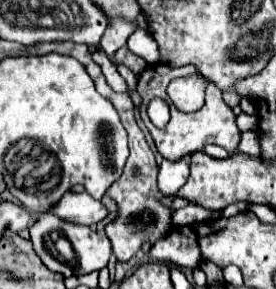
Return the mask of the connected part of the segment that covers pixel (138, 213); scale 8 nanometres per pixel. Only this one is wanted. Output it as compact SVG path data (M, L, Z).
M65 41L65 43L39 43L39 45L33 45L33 47L27 47L27 51L29 51L29 55L45 55L45 53L55 51L59 55L75 57L85 67L85 71L93 79L93 83L97 85L97 91L115 105L115 109L117 109L117 113L121 117L121 123L123 123L123 127L129 133L131 155L129 155L129 159L125 163L123 175L107 191L107 195L113 197L117 201L117 205L119 205L119 217L113 223L109 223L107 229L105 229L105 233L107 233L107 237L109 237L109 241L111 241L111 245L115 249L117 261L129 261L141 249L143 243L155 243L155 241L159 241L161 237L165 237L171 231L171 209L169 209L169 205L173 201L173 197L165 197L157 189L157 163L155 163L153 151L149 149L149 145L145 141L143 131L135 123L133 101L131 101L131 97L127 93L115 93L107 85L107 81L105 81L105 77L101 73L101 67L91 59L91 55L87 51L87 45L77 45L77 43L71 43L71 41Z

